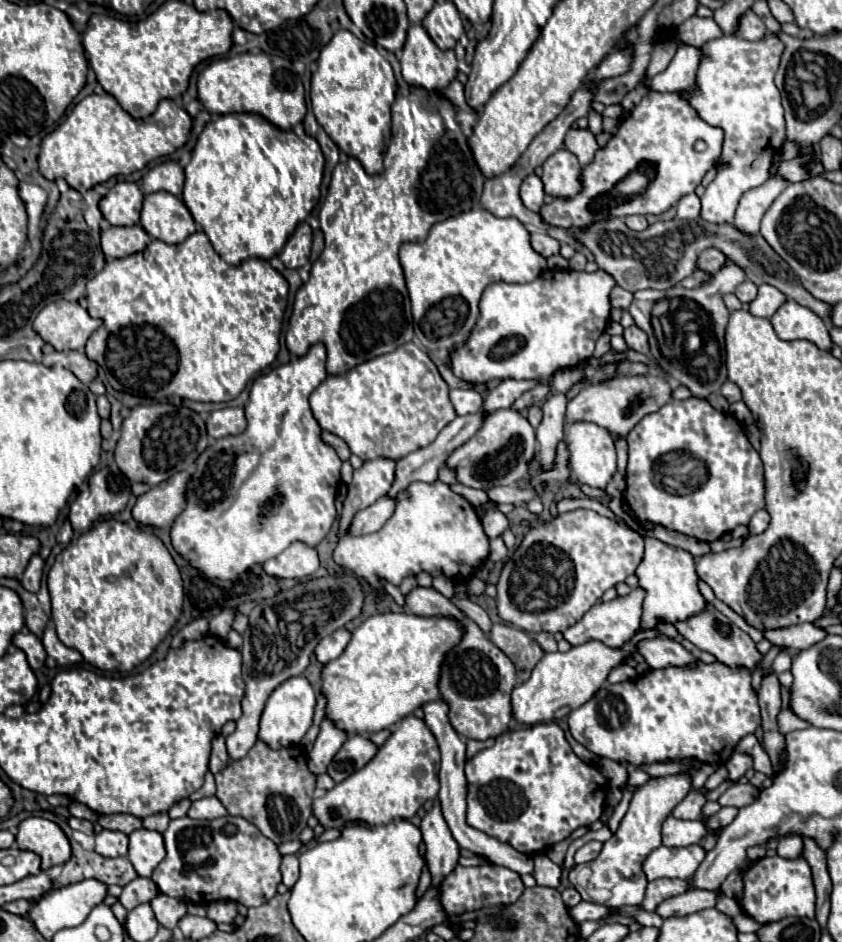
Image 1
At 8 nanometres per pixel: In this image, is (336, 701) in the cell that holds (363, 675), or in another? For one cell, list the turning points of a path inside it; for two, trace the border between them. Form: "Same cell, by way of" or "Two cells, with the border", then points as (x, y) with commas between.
Same cell, by way of (361, 697)

